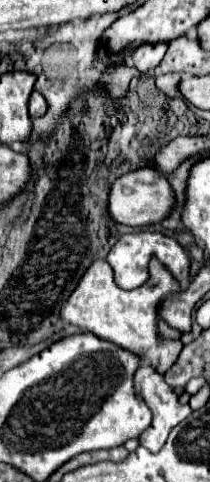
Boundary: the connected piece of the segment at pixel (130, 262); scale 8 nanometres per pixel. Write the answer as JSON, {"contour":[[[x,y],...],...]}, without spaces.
{"contour":[[[136,232],[136,234],[124,234],[114,246],[112,250],[108,252],[106,260],[108,264],[112,266],[114,270],[114,280],[120,288],[126,288],[126,290],[134,290],[138,286],[142,286],[150,274],[148,274],[148,262],[150,258],[156,256],[170,272],[174,278],[178,278],[178,282],[182,286],[186,286],[186,282],[190,282],[190,256],[186,254],[186,250],[174,240],[174,238],[168,238],[160,232]]]}

